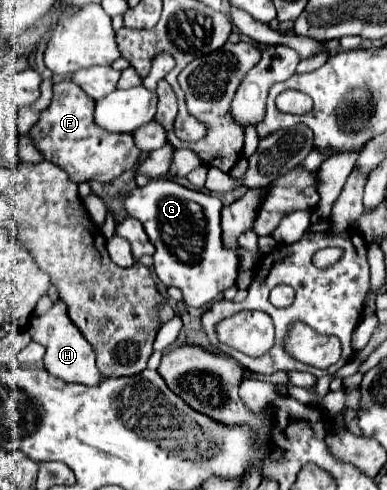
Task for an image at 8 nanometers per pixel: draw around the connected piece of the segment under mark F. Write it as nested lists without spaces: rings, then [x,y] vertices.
[[[71,79],[53,85],[53,101],[49,109],[41,113],[41,119],[31,129],[33,143],[43,153],[43,157],[51,163],[57,163],[73,183],[83,181],[101,181],[107,183],[121,173],[133,169],[141,157],[141,151],[133,143],[133,135],[117,135],[109,133],[97,123],[93,123],[93,107],[95,101],[77,87]]]

